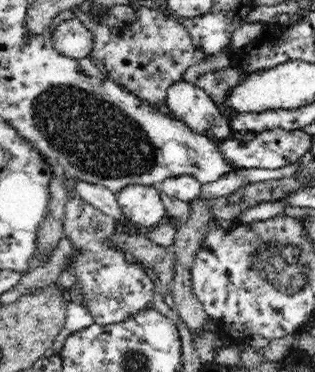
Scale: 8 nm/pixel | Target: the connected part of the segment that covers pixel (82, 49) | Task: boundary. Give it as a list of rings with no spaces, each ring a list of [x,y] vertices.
[[[75,17],[58,22],[55,28],[49,29],[51,41],[59,53],[67,57],[87,57],[93,46],[93,35],[91,31]]]

